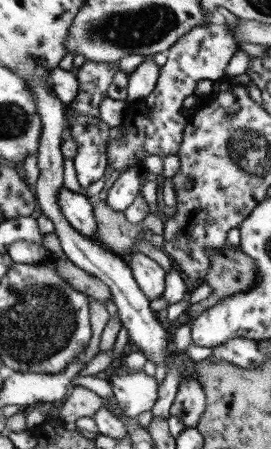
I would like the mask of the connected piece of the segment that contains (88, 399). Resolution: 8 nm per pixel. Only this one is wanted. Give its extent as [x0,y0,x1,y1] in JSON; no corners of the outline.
[60,386,104,430]

